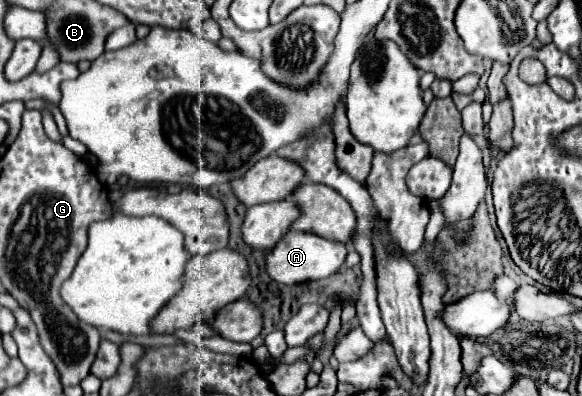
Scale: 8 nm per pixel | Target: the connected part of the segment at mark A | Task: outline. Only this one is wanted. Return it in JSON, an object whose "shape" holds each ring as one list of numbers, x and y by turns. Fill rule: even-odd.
{"shape":[[286,232,278,244,266,254,266,272,272,280,280,284,298,284,308,280,322,280,340,270,346,260,346,246,340,242,332,242,308,232]]}

